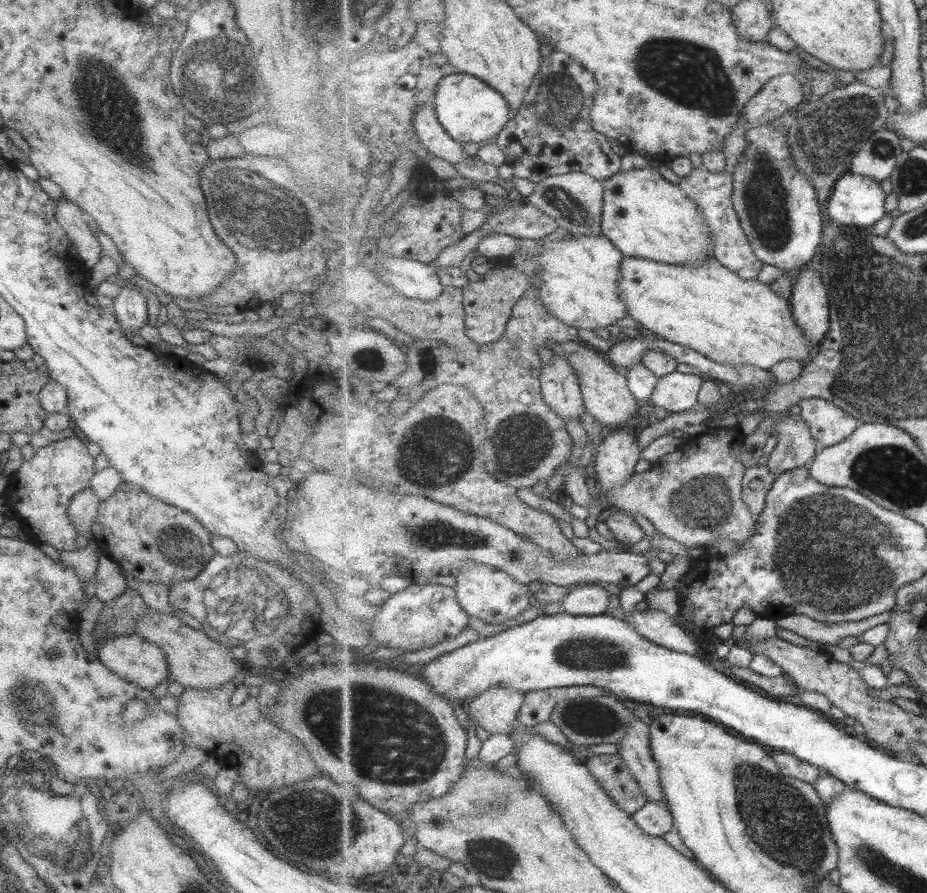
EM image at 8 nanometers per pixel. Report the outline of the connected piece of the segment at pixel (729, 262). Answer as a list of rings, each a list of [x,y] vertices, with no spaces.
[[[734,130],[724,140],[723,153],[725,154],[726,167],[723,172],[711,173],[709,170],[699,170],[695,167],[688,175],[681,177],[679,183],[689,199],[697,203],[700,213],[705,217],[712,240],[714,257],[745,280],[757,278],[764,265],[764,262],[754,253],[752,243],[748,234],[745,234],[740,216],[733,202],[736,184],[734,174],[736,174],[737,165],[740,164],[742,154],[749,148],[749,145],[750,140],[745,134]]]

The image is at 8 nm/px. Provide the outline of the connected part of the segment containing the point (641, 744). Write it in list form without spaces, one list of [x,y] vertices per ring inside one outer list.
[[[638,718],[629,723],[625,736],[618,742],[620,755],[647,795],[647,801],[665,801],[668,804],[661,786],[661,771],[651,745],[650,726]]]

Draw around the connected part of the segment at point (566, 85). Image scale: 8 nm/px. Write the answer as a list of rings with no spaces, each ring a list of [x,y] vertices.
[[[555,51],[544,58],[543,66],[525,95],[524,104],[496,139],[496,143],[507,156],[506,164],[512,167],[513,176],[538,183],[550,176],[585,172],[604,182],[612,174],[621,171],[621,156],[613,152],[611,144],[607,142],[606,134],[601,134],[601,131],[597,131],[593,126],[591,108],[596,101],[598,88],[600,86],[595,75],[581,63],[571,59],[567,53]]]

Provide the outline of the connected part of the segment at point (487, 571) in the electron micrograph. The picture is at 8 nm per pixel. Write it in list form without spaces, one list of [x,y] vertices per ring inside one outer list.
[[[476,562],[464,564],[456,574],[459,604],[471,615],[489,624],[503,624],[519,616],[531,605],[531,592],[526,584],[517,582],[507,571]]]

